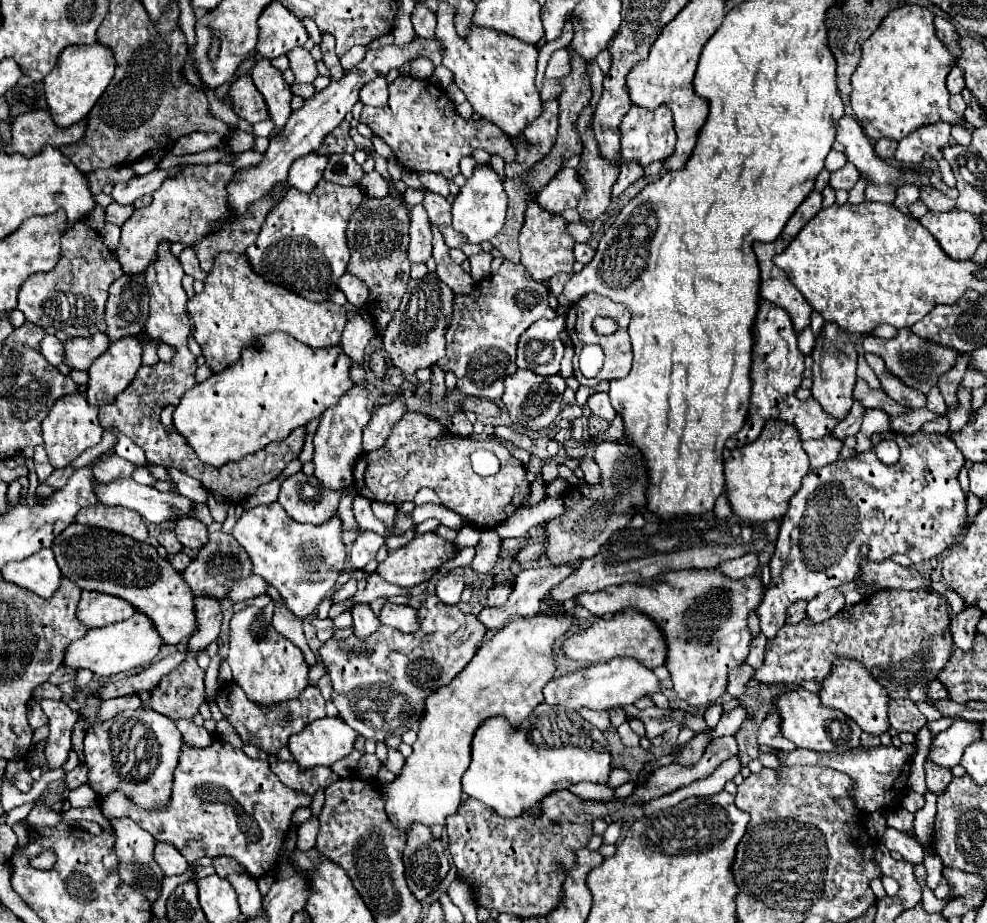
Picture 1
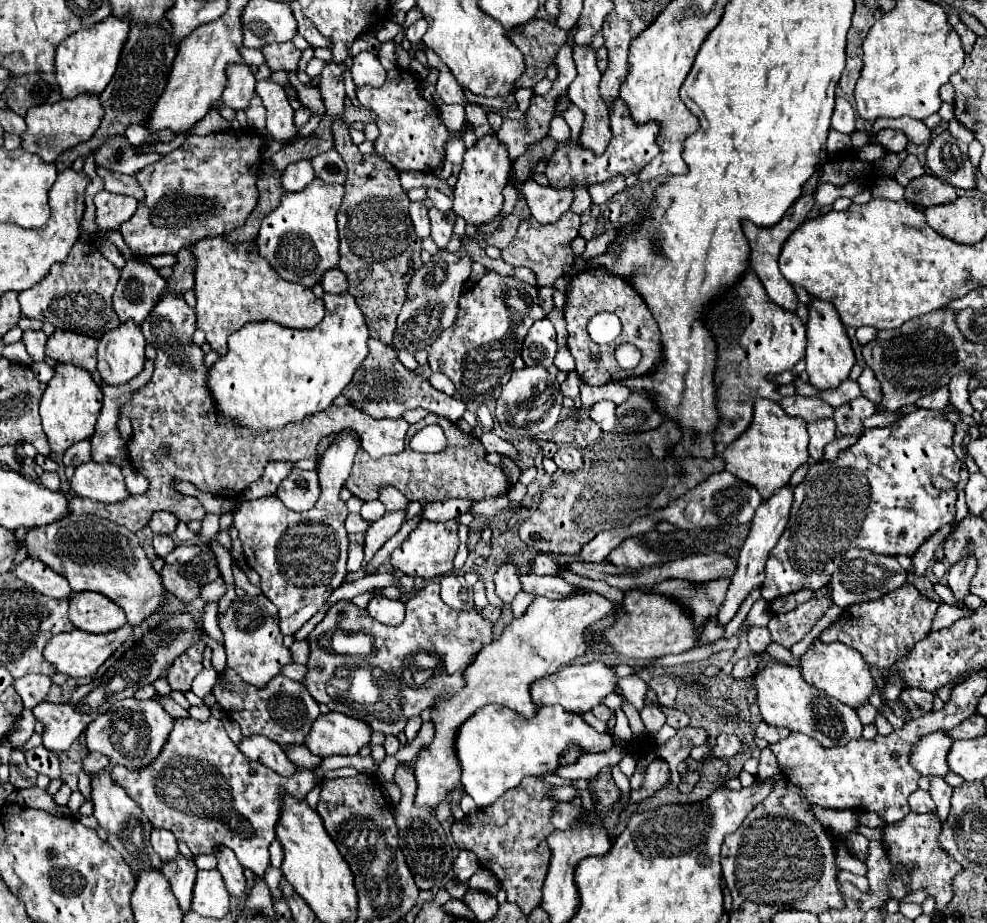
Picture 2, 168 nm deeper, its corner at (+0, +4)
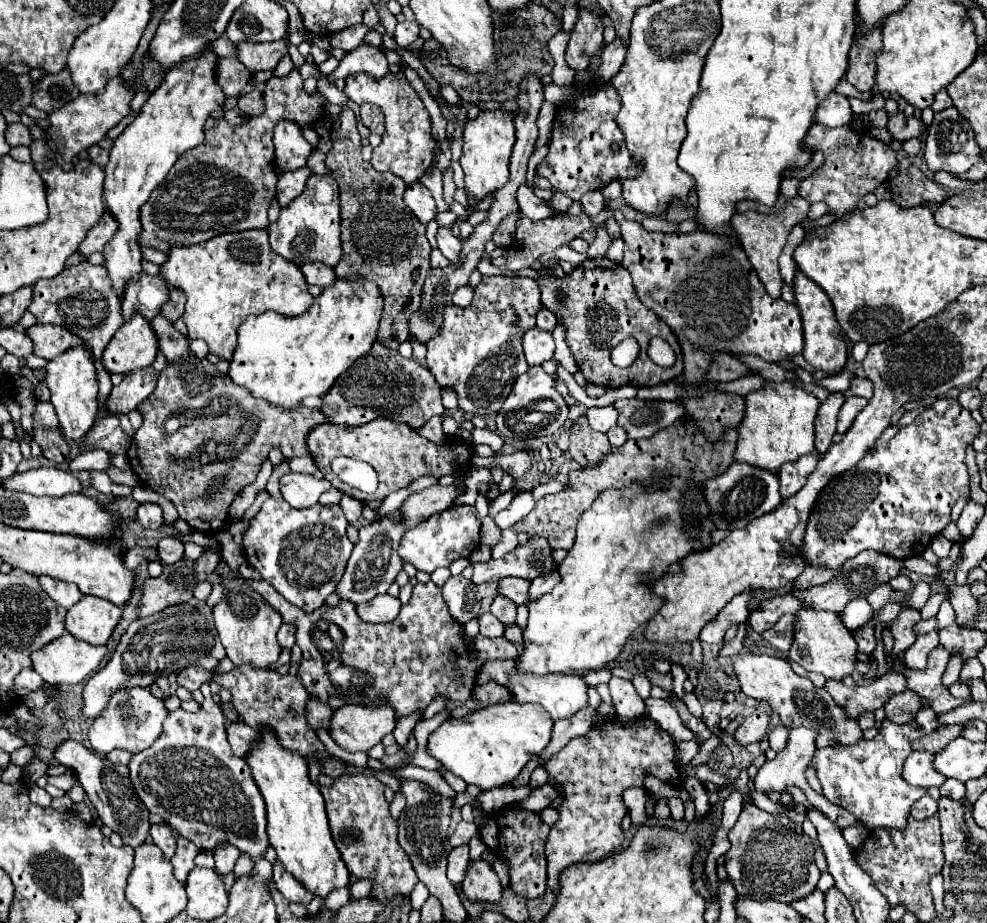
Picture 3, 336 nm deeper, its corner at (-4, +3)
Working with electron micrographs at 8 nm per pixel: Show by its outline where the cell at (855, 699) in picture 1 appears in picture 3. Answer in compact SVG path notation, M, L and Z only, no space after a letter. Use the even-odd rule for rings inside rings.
M810 606L800 608L800 612L794 614L794 642L788 650L788 658L796 664L800 664L806 672L820 672L826 678L842 680L844 676L854 672L856 664L856 652L858 644L852 636L852 632L844 626L842 618L834 612L820 612Z

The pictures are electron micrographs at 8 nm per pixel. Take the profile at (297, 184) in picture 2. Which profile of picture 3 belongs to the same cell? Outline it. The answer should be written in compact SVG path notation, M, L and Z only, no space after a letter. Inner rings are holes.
M300 168L296 172L284 172L278 180L278 192L276 192L276 200L280 204L280 208L286 208L296 196L300 196L304 192L306 180L310 176L310 168Z

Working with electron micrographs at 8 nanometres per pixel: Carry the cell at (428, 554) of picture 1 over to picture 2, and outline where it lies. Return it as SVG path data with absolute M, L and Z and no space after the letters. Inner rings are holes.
M420 521L418 527L406 537L406 541L394 549L390 557L390 565L404 575L410 577L420 577L420 579L440 579L442 575L452 571L452 561L458 551L458 523L448 521L448 523L434 523L434 521Z

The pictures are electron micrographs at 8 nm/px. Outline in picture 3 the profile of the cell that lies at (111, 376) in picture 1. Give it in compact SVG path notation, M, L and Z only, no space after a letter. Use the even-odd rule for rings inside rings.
M136 314L124 322L120 332L108 342L102 354L102 364L112 374L128 374L130 370L150 366L156 352L158 344L150 320Z

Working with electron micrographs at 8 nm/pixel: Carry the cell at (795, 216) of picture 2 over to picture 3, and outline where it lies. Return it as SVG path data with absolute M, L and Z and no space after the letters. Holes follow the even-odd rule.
M796 196L796 198L788 200L784 210L780 210L776 214L762 214L756 210L748 210L744 214L734 214L730 220L730 226L736 232L736 238L740 240L744 252L748 254L748 260L752 262L754 270L758 272L758 278L762 280L762 284L766 286L766 292L772 298L780 296L780 288L782 288L782 276L778 272L778 256L780 256L782 248L786 246L786 238L788 238L790 230L806 218L808 208L810 208L810 204L806 200L802 200L800 196Z

